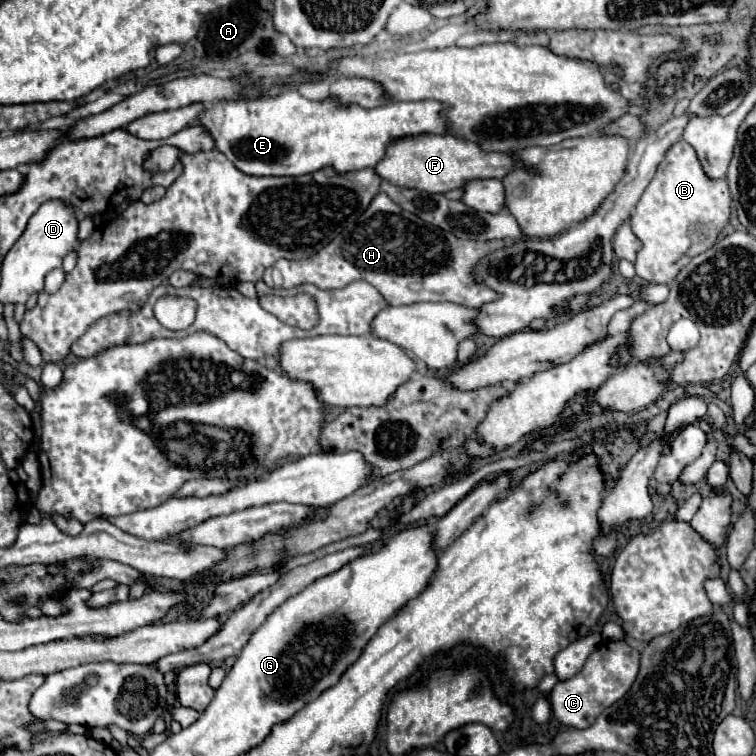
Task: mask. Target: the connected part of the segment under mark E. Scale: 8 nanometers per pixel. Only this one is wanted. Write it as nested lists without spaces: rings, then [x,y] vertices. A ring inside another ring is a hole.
[[[289,89],[275,97],[265,95],[261,99],[217,101],[201,115],[201,125],[211,131],[217,149],[247,175],[305,175],[327,165],[339,173],[347,173],[365,169],[369,165],[375,167],[385,157],[391,141],[425,133],[447,133],[447,119],[443,117],[443,111],[447,109],[449,107],[439,101],[395,101],[383,107],[365,109],[361,105],[339,103],[333,97],[311,101],[299,95],[295,89]]]

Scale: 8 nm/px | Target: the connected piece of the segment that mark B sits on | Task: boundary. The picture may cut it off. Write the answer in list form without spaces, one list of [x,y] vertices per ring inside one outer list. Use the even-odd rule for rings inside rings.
[[[685,141],[675,143],[669,149],[669,153],[665,155],[665,159],[661,161],[661,165],[657,167],[653,181],[641,195],[641,199],[635,207],[635,213],[631,215],[633,233],[643,243],[643,249],[637,253],[637,261],[635,261],[637,275],[641,279],[645,279],[647,283],[671,283],[677,277],[677,273],[681,271],[681,267],[685,267],[687,259],[691,259],[715,245],[721,231],[727,227],[729,219],[731,219],[731,195],[729,195],[727,181],[725,179],[709,179],[701,167],[693,147]]]

